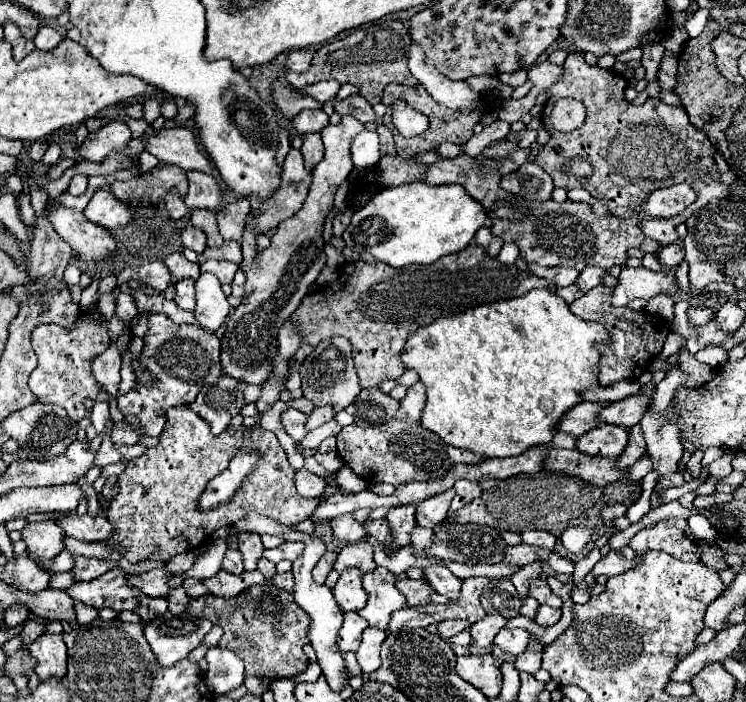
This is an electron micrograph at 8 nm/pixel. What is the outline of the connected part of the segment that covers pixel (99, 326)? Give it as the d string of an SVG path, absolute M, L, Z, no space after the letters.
M82 312L70 330L58 324L44 324L38 326L32 334L32 346L38 354L38 368L32 372L28 386L32 394L38 398L38 402L60 404L62 408L66 408L72 420L80 422L88 416L88 408L84 406L86 398L94 402L110 400L110 394L92 374L94 358L102 354L112 342L106 318L92 318L90 312Z

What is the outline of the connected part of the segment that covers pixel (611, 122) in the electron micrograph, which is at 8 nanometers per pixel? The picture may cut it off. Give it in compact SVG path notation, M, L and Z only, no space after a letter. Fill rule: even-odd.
M570 52L566 62L562 64L564 74L558 84L548 90L548 102L544 104L542 122L550 132L550 140L542 146L542 154L536 156L536 164L550 174L554 186L572 190L576 186L588 190L596 200L604 202L610 214L630 214L630 208L640 202L640 198L648 196L648 192L658 188L668 188L680 182L686 182L696 192L696 202L690 204L682 218L658 220L658 224L644 224L644 234L660 242L662 246L678 240L676 226L684 222L694 210L706 206L710 200L720 200L730 194L730 188L720 182L720 172L714 162L716 148L708 140L708 136L696 130L680 106L662 104L658 98L648 98L642 106L626 102L624 90L628 82L622 74L604 70L600 66L588 66L580 52ZM560 98L580 100L588 114L586 122L568 134L558 132L548 122L550 110ZM582 156L588 158L594 172L590 178L568 178L560 174L560 166L568 162L568 158Z

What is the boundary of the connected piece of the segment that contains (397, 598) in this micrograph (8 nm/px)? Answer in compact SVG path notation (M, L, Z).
M376 566L374 570L362 572L362 584L368 594L366 606L358 612L368 620L370 626L386 630L390 614L404 608L404 596L394 586L396 576L386 568Z

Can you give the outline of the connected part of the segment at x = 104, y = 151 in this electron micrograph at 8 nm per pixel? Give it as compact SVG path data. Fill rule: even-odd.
M112 120L110 124L96 130L80 148L80 154L90 162L104 162L112 150L126 150L132 134L126 122Z

